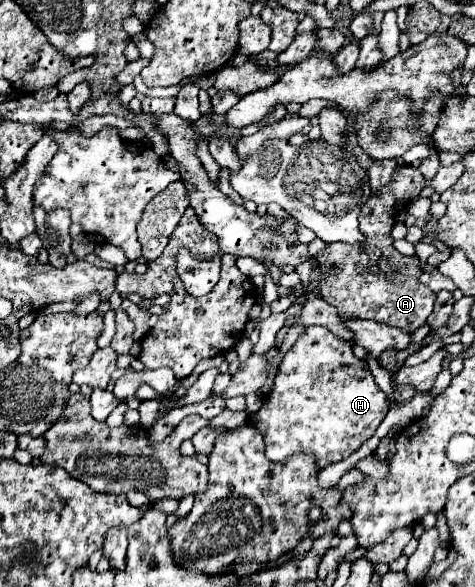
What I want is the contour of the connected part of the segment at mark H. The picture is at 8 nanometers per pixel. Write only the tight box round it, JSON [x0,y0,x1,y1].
[249,327,387,467]

